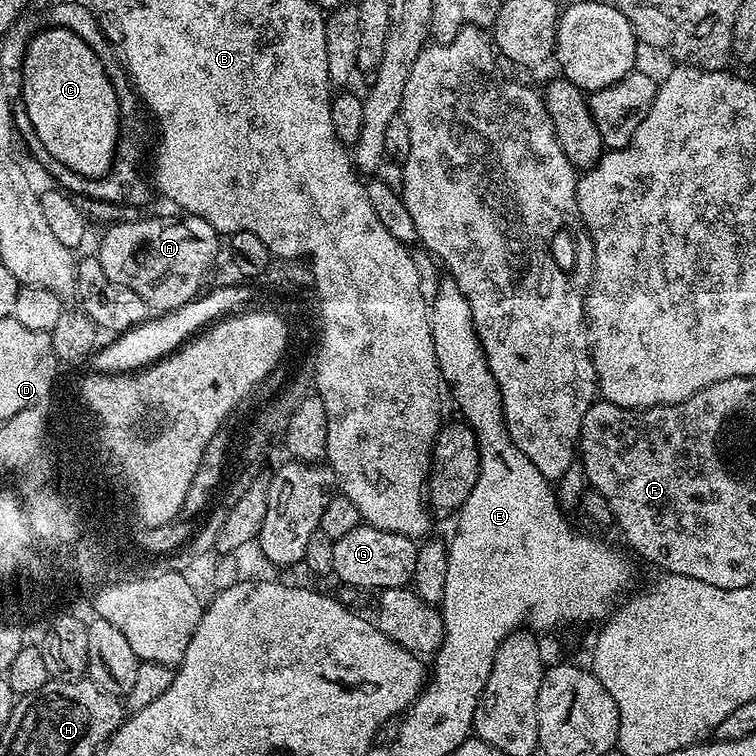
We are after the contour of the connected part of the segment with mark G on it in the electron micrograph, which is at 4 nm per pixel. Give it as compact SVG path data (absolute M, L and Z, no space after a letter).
M360 523L346 538L338 538L334 542L335 579L349 584L352 588L403 588L413 583L415 564L418 559L418 549L409 537L391 532L378 530L369 524Z

